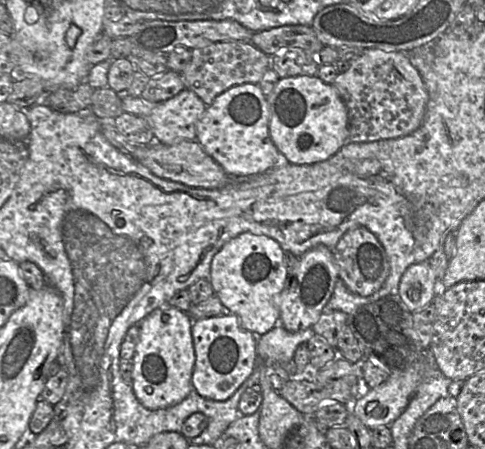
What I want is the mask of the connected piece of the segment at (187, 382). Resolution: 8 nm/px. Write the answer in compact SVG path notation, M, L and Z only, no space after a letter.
M170 305L154 309L139 323L139 341L132 359L132 388L144 407L158 410L174 406L193 390L196 357L191 328L191 317Z

